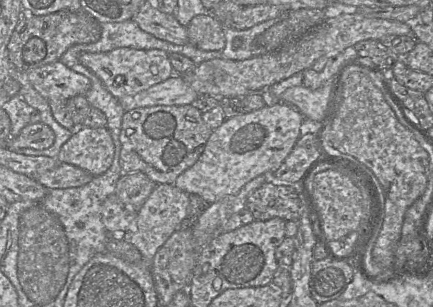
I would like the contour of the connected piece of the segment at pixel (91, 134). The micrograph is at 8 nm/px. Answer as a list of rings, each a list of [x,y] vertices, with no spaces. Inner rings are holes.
[[[78,127],[63,144],[56,159],[59,163],[73,165],[96,177],[111,167],[114,153],[115,145],[107,127]]]

